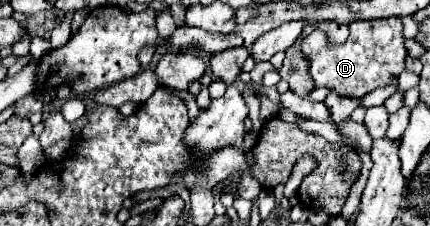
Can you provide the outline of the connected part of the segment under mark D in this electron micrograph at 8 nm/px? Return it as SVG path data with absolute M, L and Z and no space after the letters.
M376 18L376 20L358 20L350 22L350 36L344 44L333 46L327 42L327 36L321 30L314 30L302 40L302 52L310 58L310 76L314 88L326 86L334 88L340 96L362 98L364 94L376 90L378 86L396 84L400 72L404 70L404 34L400 18Z

